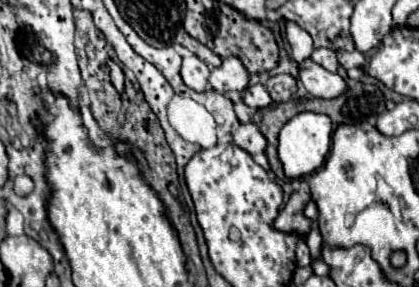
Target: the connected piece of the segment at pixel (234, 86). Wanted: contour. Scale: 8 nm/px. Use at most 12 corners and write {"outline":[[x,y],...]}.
{"outline":[[223,58],[211,70],[209,84],[217,92],[241,92],[249,74],[239,58]]}

